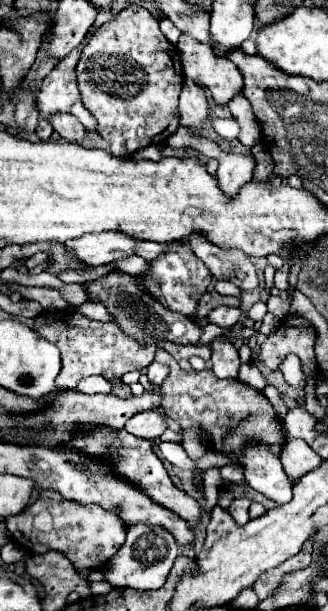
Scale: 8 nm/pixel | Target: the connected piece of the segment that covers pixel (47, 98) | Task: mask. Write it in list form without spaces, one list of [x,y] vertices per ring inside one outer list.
[[[75,48],[67,58],[59,60],[55,64],[55,68],[43,80],[41,90],[35,94],[37,108],[45,120],[49,120],[51,114],[57,114],[57,112],[75,114],[79,118],[79,122],[89,132],[95,132],[95,118],[83,106],[81,96],[79,96],[79,88],[77,88],[75,66],[77,66],[79,58],[81,58],[81,50]]]

